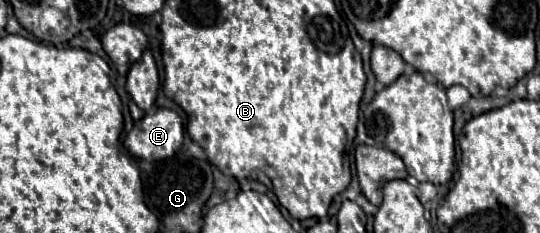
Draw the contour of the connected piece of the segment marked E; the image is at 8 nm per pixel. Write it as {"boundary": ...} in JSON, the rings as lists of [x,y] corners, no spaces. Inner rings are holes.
{"boundary":[[[158,109],[154,115],[144,115],[124,139],[124,147],[140,159],[160,161],[172,157],[182,147],[184,125],[170,109]]]}

